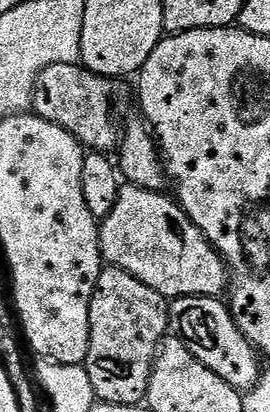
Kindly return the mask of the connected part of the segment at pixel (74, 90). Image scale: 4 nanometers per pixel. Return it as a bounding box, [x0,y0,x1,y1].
[34,62,123,154]

